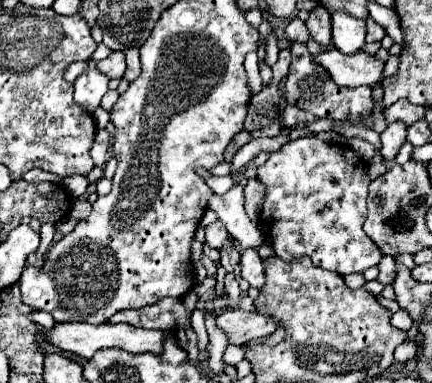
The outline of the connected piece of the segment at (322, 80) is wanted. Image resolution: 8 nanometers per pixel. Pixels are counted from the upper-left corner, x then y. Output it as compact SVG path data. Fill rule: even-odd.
M295 43L291 47L291 69L285 79L285 89L283 97L287 99L289 105L301 107L315 115L317 119L329 117L329 119L347 119L347 121L359 121L371 115L373 111L373 99L371 99L371 87L355 87L355 89L339 89L327 71L315 63L311 63L311 55L305 47L305 43Z

